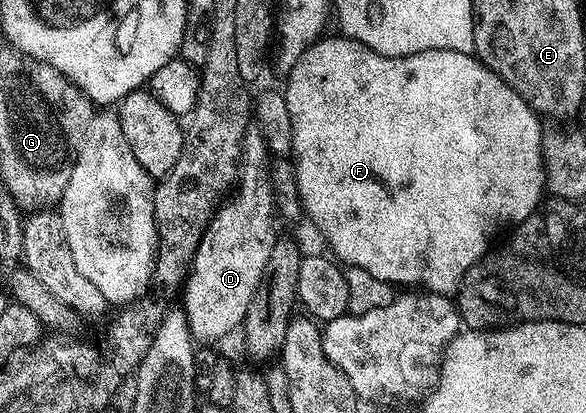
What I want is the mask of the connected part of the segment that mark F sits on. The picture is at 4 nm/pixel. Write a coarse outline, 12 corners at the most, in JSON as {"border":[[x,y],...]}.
{"border":[[343,34],[282,85],[341,265],[455,293],[545,199],[475,55]]}

